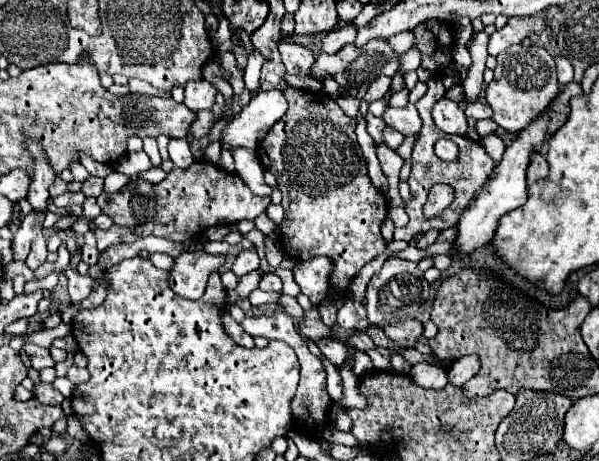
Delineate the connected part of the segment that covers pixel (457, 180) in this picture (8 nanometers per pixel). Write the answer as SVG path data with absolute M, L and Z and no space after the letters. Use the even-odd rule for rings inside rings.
M429 77L427 79L427 93L417 101L417 111L419 111L419 117L423 121L423 129L419 131L419 139L415 141L413 145L413 155L411 155L411 177L409 177L409 187L411 187L411 199L405 203L405 211L409 215L409 223L405 227L405 231L409 235L417 235L417 233L425 233L429 229L437 229L437 231L443 231L447 227L455 227L457 225L457 219L459 215L463 213L463 209L469 205L469 199L475 197L477 189L487 181L487 175L493 171L495 163L493 159L487 155L487 151L481 147L481 143L477 141L469 141L467 137L459 137L459 135L447 135L443 133L441 129L435 127L433 123L433 117L431 117L431 107L435 105L437 99L441 99L445 95L445 85L443 85L443 77ZM441 137L447 137L447 139L453 139L461 153L459 153L459 159L453 161L453 163L443 163L435 153L433 153L433 145L437 139ZM437 183L443 183L443 185L451 185L453 187L453 193L455 193L455 199L453 203L439 215L439 217L425 217L423 215L423 205L427 201L427 195L429 195L429 189Z

